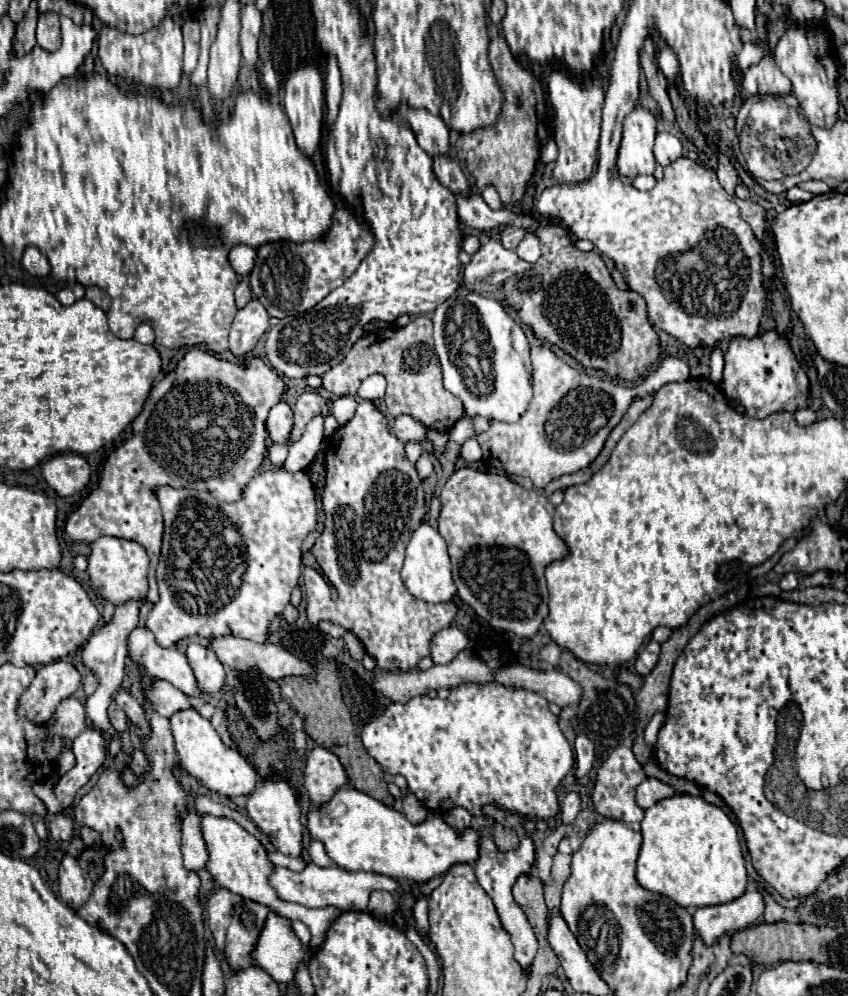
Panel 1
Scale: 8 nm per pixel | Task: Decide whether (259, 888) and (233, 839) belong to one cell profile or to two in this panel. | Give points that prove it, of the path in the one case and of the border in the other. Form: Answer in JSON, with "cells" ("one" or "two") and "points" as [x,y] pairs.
{"cells":"one","points":[[246,862]]}

